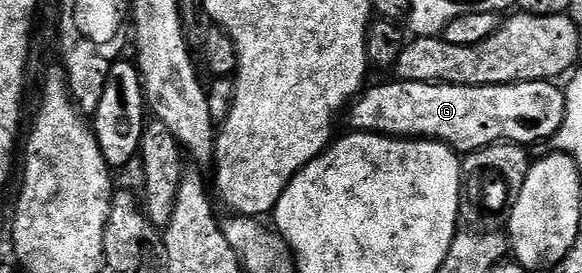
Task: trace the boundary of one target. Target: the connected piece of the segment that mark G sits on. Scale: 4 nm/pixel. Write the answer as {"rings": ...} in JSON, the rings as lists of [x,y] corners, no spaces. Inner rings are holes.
{"rings":[[[392,80],[382,86],[362,89],[348,107],[348,129],[367,134],[384,134],[386,138],[416,138],[444,142],[458,152],[481,150],[495,142],[516,142],[532,147],[532,142],[552,139],[565,119],[564,89],[552,81],[512,82],[509,86],[447,86],[432,82],[403,82]]]}

